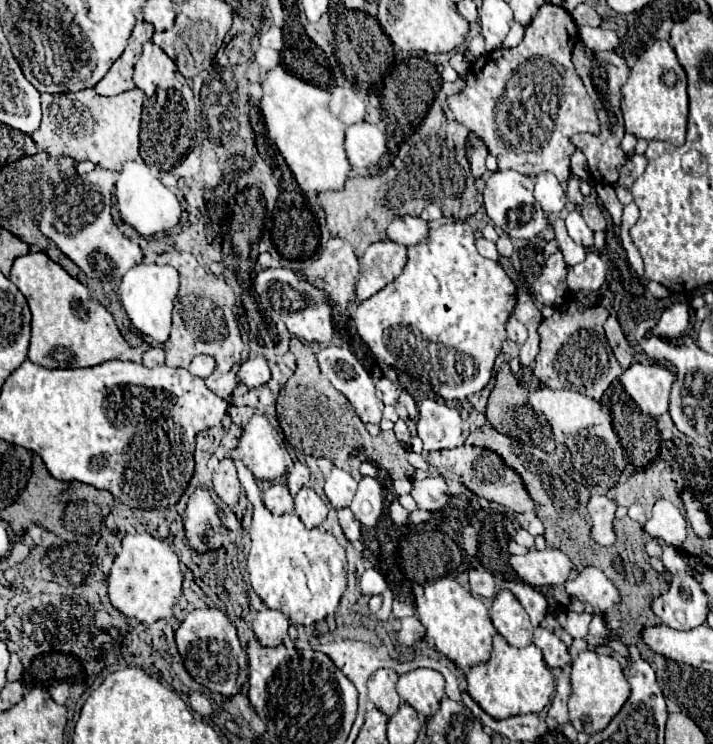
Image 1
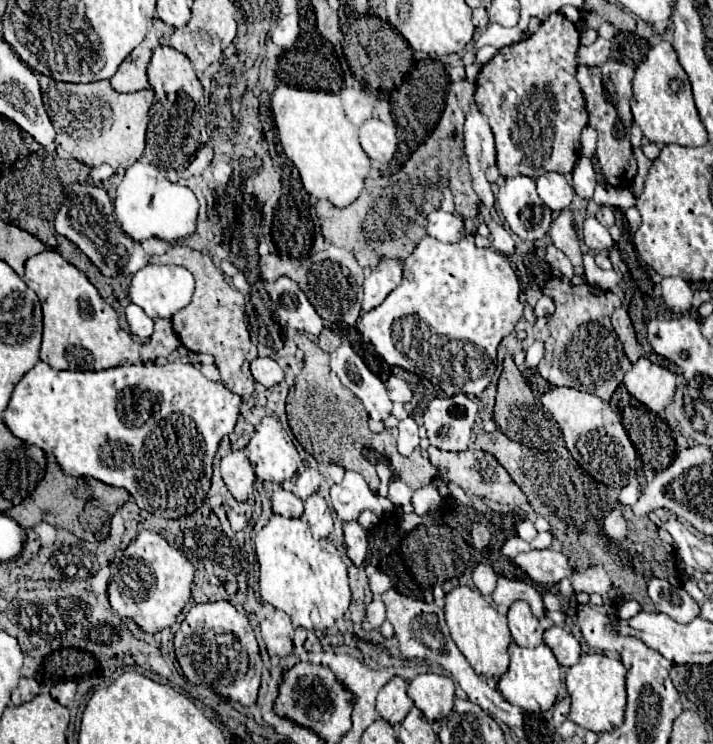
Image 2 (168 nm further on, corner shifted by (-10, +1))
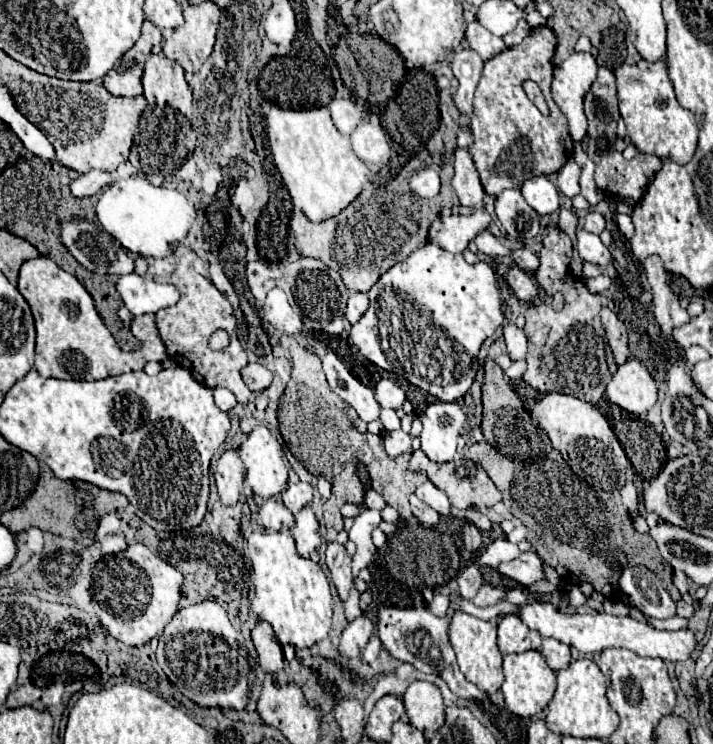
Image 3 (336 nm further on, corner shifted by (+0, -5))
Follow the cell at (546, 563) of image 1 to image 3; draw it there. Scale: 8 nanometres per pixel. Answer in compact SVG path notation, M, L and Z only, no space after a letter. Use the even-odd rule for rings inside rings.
M522 552L518 558L500 564L498 572L512 578L512 580L516 580L516 582L520 582L526 588L546 578L542 560L536 552Z

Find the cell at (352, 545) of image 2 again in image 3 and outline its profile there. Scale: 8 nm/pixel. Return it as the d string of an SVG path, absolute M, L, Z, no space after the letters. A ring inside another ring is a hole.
M330 542L326 546L326 566L330 570L330 576L332 576L332 582L338 590L338 596L342 600L348 598L348 592L352 588L352 558L348 556L344 544L338 544L338 542Z

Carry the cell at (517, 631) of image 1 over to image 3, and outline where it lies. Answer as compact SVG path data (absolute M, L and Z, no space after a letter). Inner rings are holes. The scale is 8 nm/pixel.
M504 616L498 622L498 648L502 654L530 650L528 626L518 616Z

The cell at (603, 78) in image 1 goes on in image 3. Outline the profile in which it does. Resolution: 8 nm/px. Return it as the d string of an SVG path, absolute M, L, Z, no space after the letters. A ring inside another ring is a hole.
M598 68L598 78L594 80L592 88L588 90L588 94L584 96L584 114L588 118L588 156L590 160L596 164L596 186L602 192L610 192L610 194L618 194L622 198L630 198L630 200L640 200L650 178L654 178L654 174L662 168L662 162L658 156L648 158L646 162L642 158L634 158L634 160L626 160L620 152L616 152L614 144L616 144L616 122L620 120L620 112L618 112L618 96L616 96L616 78L608 68ZM642 168L650 168L650 174L640 174Z

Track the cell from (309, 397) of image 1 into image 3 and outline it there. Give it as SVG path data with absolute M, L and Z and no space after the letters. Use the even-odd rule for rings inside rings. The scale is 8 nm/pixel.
M284 336L284 348L292 354L292 378L284 390L284 396L280 400L278 406L278 422L280 422L280 434L296 434L298 438L298 452L296 458L306 466L306 470L310 474L316 476L324 476L326 480L332 482L332 498L323 506L323 518L325 526L332 526L336 530L344 528L344 518L340 514L340 508L344 504L360 504L362 496L364 496L364 488L362 482L356 474L356 460L364 462L368 472L370 472L370 480L372 480L372 488L376 488L386 502L400 510L402 518L410 518L412 510L410 510L410 494L414 494L414 490L420 486L420 482L426 482L426 474L422 474L420 480L420 472L412 472L408 470L410 456L402 454L398 458L392 460L392 466L388 464L388 456L384 452L382 446L382 438L374 436L370 432L361 434L354 427L354 420L358 420L356 410L346 404L338 394L332 392L332 388L326 382L326 376L322 372L322 364L320 358L312 352L308 352L306 348L302 348L294 338Z

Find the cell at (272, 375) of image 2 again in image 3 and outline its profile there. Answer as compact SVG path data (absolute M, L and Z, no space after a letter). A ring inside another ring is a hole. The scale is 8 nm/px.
M248 364L242 368L242 380L252 392L262 392L272 384L272 372L262 364Z

